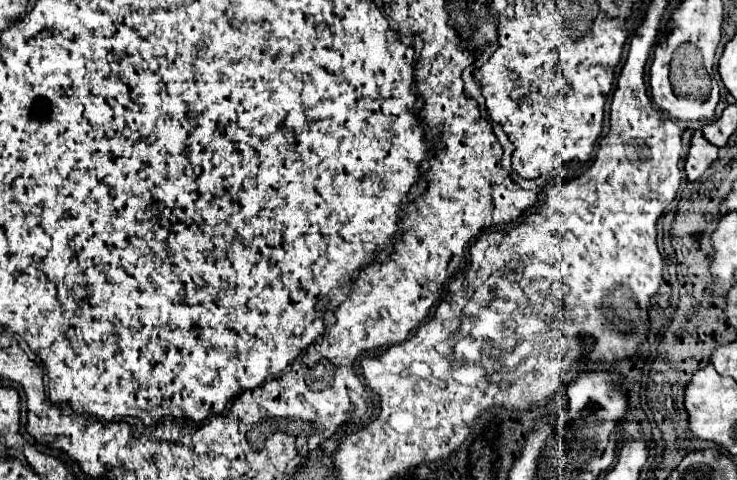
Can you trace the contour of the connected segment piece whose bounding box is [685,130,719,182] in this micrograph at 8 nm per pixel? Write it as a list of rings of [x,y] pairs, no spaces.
[[[695,130],[693,132],[693,138],[691,138],[691,148],[689,148],[689,154],[685,158],[685,174],[687,174],[687,180],[693,182],[697,180],[709,166],[711,162],[717,158],[717,152],[719,148],[709,144],[701,130]]]

